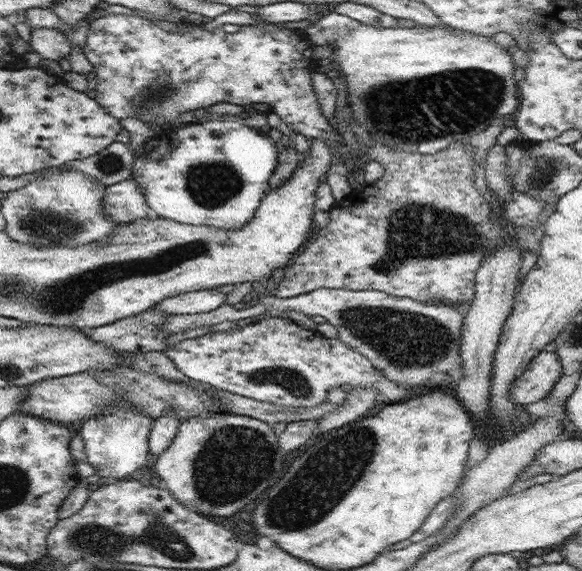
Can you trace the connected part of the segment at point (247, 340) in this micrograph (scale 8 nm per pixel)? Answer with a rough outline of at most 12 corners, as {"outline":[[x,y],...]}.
{"outline":[[289,318],[167,346],[195,381],[279,407],[411,391]]}

